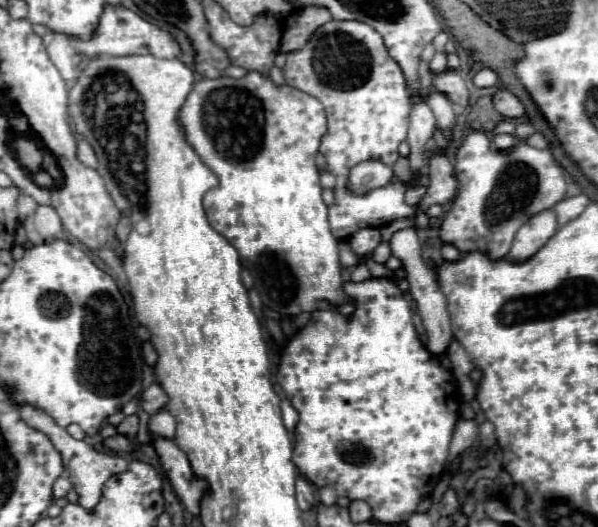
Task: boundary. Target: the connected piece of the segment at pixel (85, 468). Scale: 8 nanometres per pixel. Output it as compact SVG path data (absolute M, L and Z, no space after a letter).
M17 403L17 409L19 409L19 415L25 423L29 423L29 427L45 433L51 443L55 445L55 449L61 453L61 459L63 459L63 465L65 465L65 471L73 483L73 489L77 491L79 495L79 505L83 505L85 509L93 509L99 499L101 499L101 489L105 485L105 481L121 471L127 469L127 459L123 459L121 455L111 455L111 453L105 453L105 451L97 451L93 449L91 445L87 445L85 441L77 441L73 439L63 427L59 427L55 423L53 417L49 417L45 411L41 411L39 407L31 405L31 403Z

